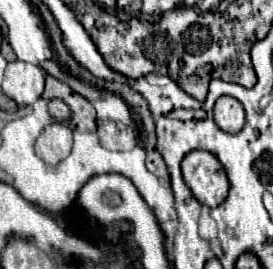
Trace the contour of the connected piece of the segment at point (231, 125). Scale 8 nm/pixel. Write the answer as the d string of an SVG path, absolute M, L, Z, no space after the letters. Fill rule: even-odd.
M219 97L213 107L213 113L215 123L227 133L237 133L245 123L245 111L241 103L233 97Z

